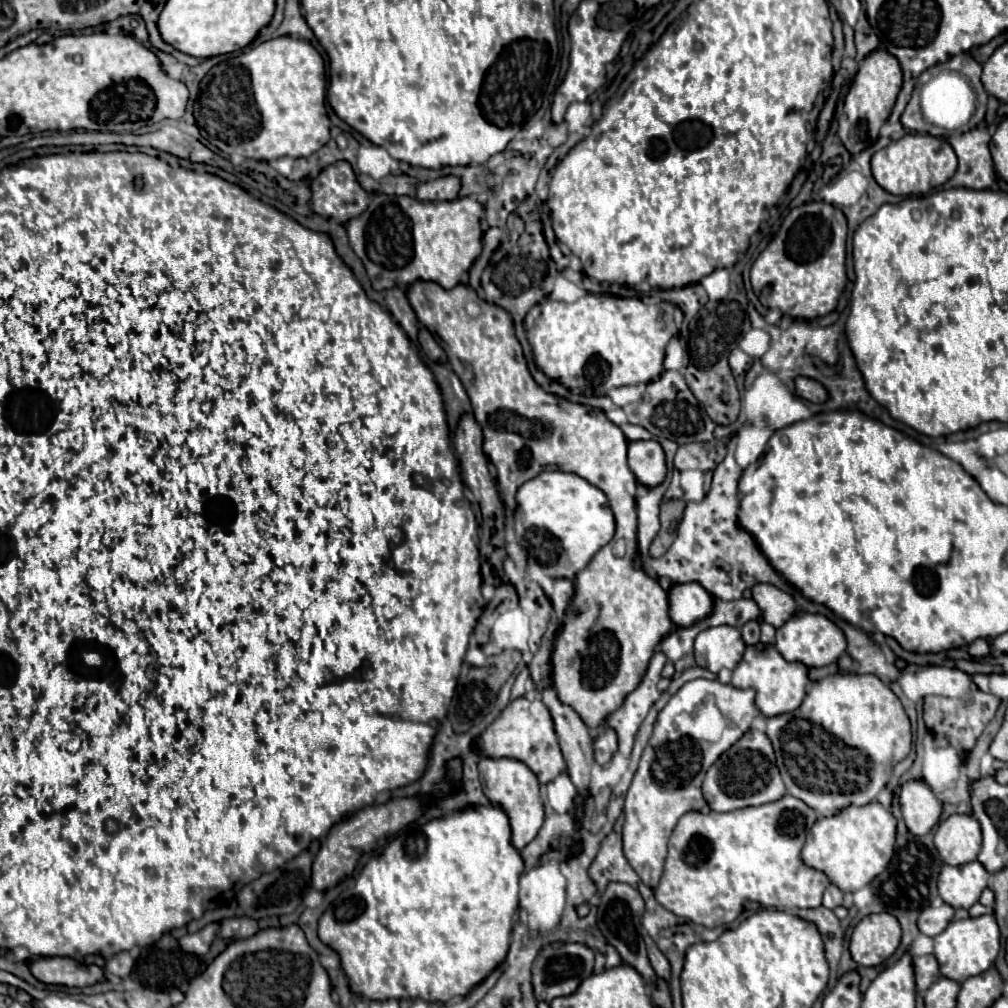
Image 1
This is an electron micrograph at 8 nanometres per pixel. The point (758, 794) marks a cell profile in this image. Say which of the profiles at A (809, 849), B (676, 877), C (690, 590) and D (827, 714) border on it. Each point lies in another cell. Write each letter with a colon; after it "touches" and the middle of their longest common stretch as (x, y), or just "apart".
A: apart
B: touches (749, 806)
C: apart
D: touches (775, 760)

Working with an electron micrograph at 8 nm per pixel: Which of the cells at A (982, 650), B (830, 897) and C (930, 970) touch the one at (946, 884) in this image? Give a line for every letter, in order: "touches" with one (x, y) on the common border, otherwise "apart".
A: apart
B: apart
C: apart

